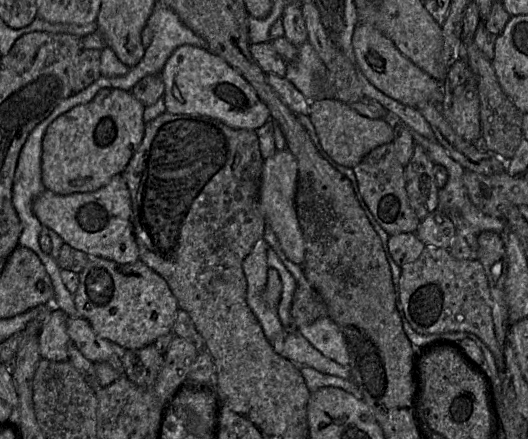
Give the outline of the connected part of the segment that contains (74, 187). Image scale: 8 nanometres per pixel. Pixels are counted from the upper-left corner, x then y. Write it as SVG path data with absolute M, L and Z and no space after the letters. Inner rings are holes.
M104 88L101 89L91 101L77 105L54 119L54 121L47 127L42 139L41 179L46 190L52 191L59 195L94 192L105 186L115 175L121 174L143 140L146 126L146 123L143 120L144 110L145 106L133 96L131 91L124 91L115 88Z

